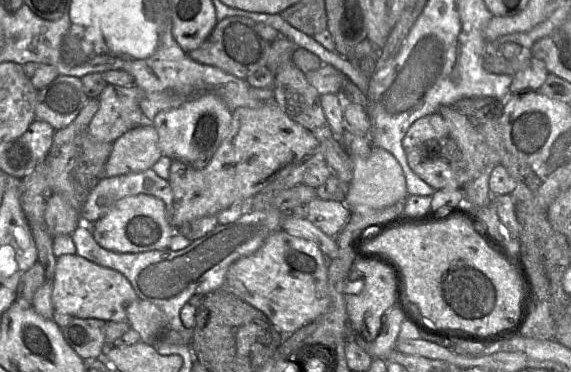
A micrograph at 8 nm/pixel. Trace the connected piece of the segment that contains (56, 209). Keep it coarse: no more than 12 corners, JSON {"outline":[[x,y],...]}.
{"outline":[[52,193],[45,220],[53,237],[72,235],[79,211]]}

